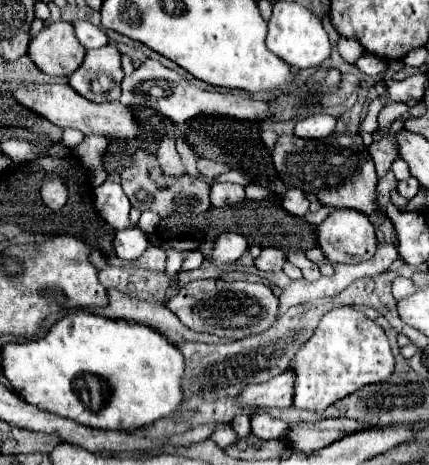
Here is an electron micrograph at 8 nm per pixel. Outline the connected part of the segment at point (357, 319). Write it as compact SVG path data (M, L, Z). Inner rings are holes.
M352 306L326 312L308 342L290 360L294 372L294 408L322 412L354 390L374 382L386 382L394 372L394 354L384 330Z

